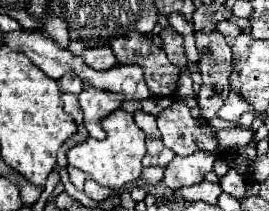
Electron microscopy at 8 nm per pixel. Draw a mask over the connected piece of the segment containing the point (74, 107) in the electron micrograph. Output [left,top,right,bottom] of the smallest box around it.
[62,91,82,125]

